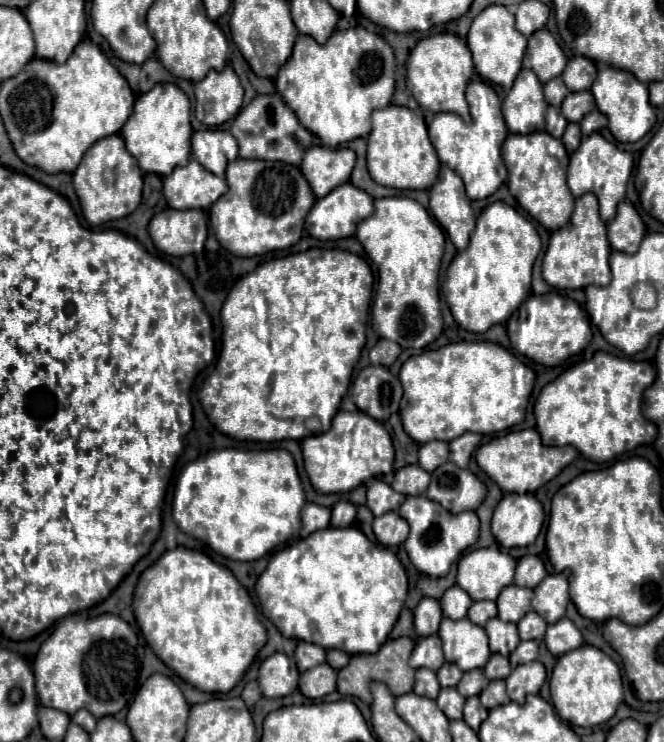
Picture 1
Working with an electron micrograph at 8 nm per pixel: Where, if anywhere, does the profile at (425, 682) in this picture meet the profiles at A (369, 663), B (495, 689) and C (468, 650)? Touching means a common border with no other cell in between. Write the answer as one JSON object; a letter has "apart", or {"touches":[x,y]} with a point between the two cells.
{"A":{"touches":[413,680]},"B":"apart","C":"apart"}

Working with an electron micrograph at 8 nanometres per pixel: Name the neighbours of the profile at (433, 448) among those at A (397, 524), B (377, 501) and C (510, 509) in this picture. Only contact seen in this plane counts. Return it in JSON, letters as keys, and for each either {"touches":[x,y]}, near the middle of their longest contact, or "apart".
{"A":"apart","B":"apart","C":"apart"}

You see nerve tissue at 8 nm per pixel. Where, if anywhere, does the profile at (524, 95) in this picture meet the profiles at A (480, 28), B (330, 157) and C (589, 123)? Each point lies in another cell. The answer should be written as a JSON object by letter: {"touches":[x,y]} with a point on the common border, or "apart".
{"A":{"touches":[514,80]},"B":"apart","C":"apart"}

